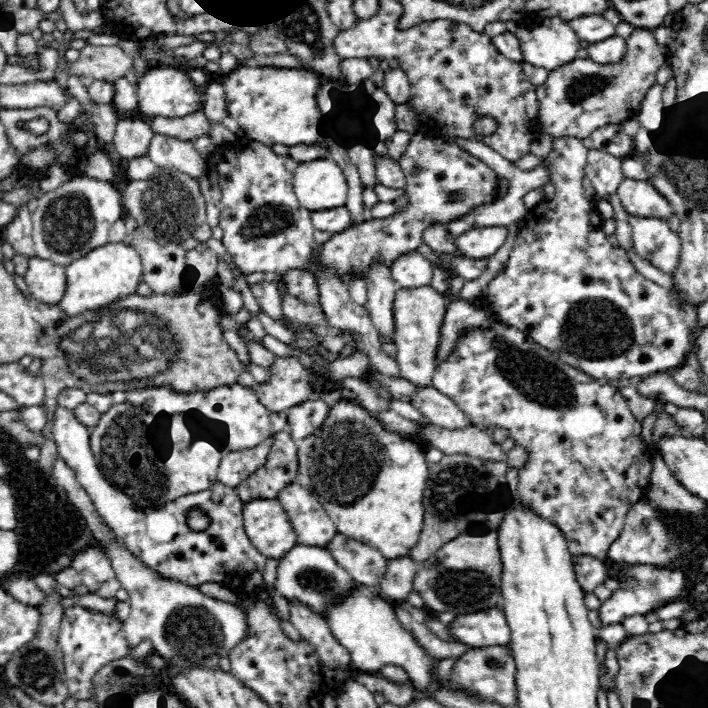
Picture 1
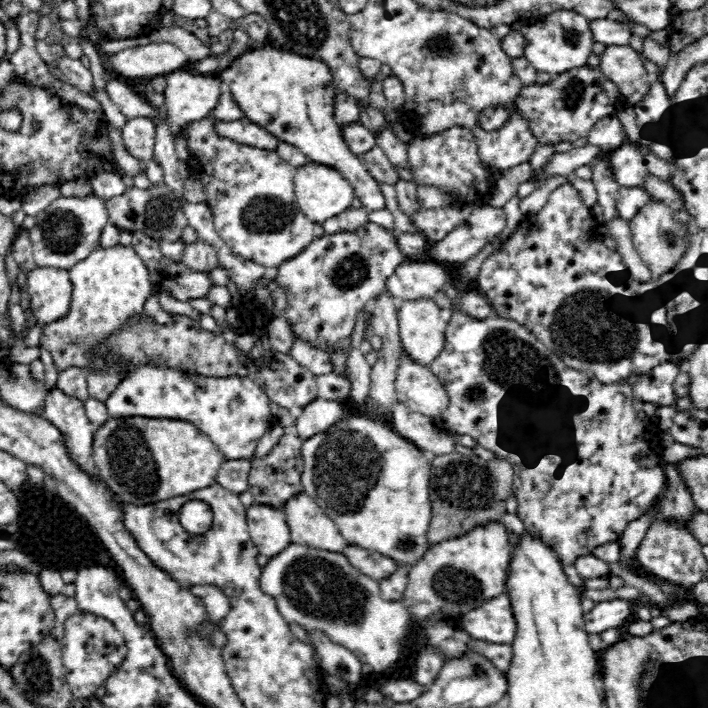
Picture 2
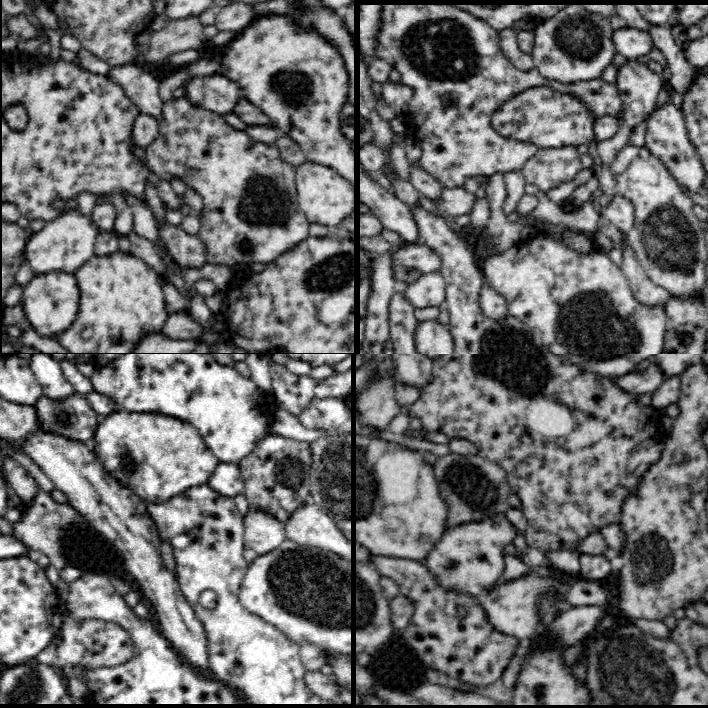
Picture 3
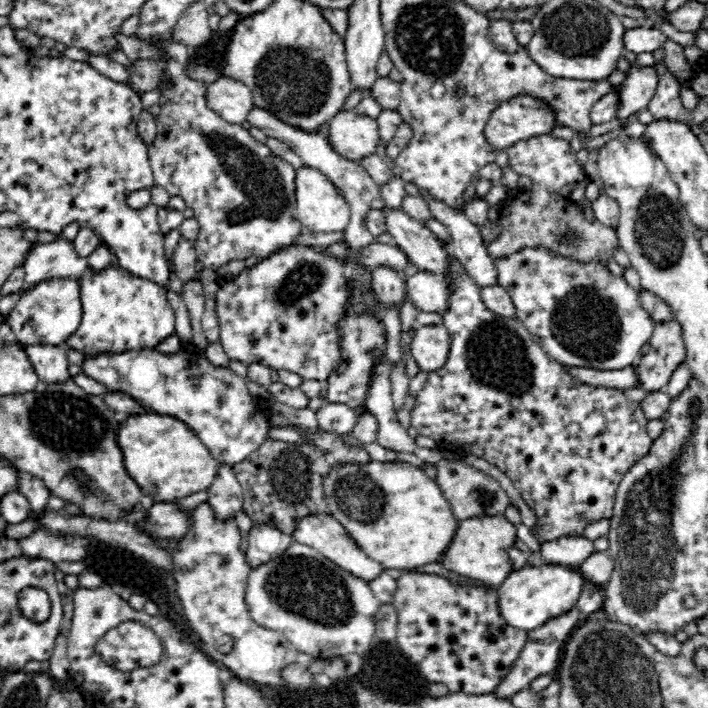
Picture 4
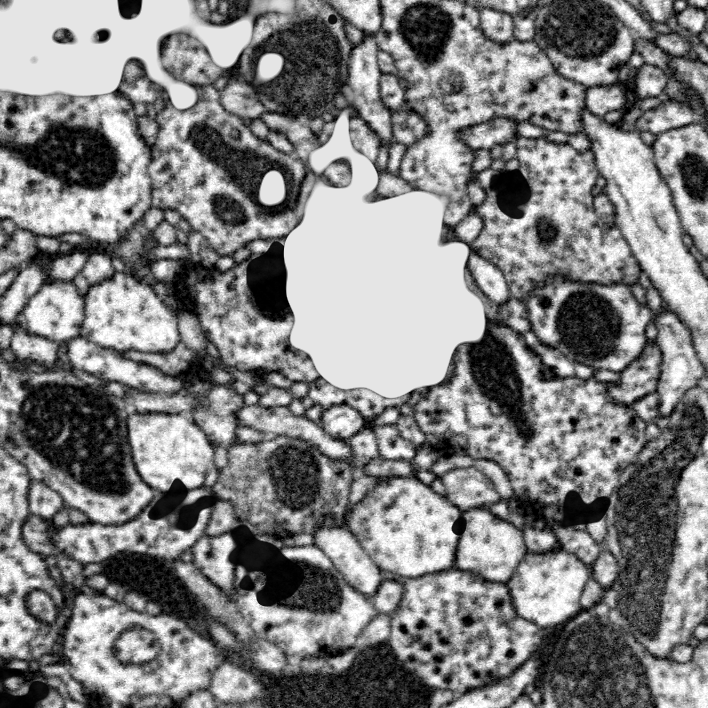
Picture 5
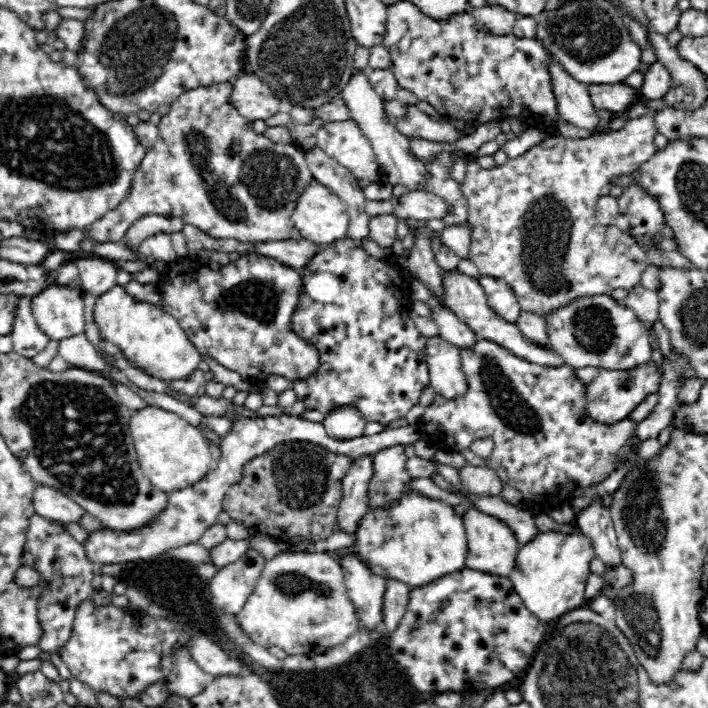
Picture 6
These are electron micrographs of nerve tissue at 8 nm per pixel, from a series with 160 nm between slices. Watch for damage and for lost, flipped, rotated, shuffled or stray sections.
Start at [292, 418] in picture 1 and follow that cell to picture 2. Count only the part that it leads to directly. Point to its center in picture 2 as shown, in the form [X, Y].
[321, 415]

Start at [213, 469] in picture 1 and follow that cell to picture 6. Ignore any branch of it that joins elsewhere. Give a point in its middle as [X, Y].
[174, 455]

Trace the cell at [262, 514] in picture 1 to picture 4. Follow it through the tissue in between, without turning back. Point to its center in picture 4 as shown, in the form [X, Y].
[265, 542]

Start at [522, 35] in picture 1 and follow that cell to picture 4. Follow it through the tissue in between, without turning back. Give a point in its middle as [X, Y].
[574, 37]

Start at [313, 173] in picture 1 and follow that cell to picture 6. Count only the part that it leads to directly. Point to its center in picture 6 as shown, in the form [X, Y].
[321, 215]

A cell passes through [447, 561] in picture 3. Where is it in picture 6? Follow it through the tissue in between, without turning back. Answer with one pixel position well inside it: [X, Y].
[492, 547]

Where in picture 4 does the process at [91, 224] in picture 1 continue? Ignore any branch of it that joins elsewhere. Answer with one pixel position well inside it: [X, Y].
[58, 259]

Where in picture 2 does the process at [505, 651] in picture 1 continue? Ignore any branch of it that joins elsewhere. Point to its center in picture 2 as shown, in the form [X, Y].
[469, 683]

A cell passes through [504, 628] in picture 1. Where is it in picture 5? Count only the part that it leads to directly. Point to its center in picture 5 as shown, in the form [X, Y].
[546, 589]

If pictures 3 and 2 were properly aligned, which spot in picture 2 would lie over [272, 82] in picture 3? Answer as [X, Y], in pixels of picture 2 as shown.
[270, 84]

